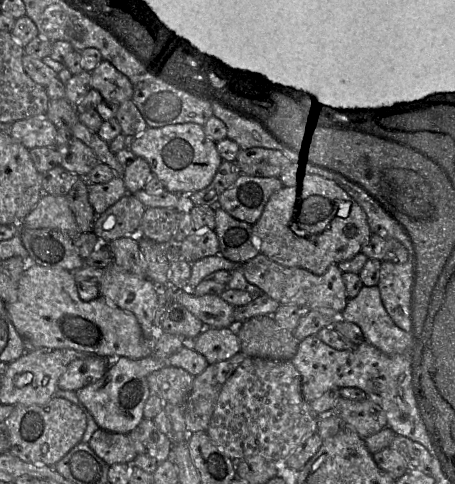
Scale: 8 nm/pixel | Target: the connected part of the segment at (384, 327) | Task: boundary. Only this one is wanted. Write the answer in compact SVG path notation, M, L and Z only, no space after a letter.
M363 286L356 297L348 299L339 317L357 324L365 341L383 353L411 356L413 334L394 324L382 304L378 286Z

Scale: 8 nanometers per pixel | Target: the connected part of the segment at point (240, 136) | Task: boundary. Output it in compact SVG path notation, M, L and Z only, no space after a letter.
M216 103L210 104L213 116L220 119L226 125L227 138L238 144L241 149L262 147L279 151L282 155L287 155L288 149L276 142L258 123L239 117Z

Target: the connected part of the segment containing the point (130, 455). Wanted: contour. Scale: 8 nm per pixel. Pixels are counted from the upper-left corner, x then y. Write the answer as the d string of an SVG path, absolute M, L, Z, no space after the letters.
M102 428L93 433L88 445L109 466L131 464L137 456L128 434L112 433Z

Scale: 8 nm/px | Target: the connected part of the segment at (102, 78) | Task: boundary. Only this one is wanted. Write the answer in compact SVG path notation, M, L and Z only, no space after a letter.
M102 60L90 74L90 86L101 94L103 100L115 104L132 100L131 82L108 61Z

